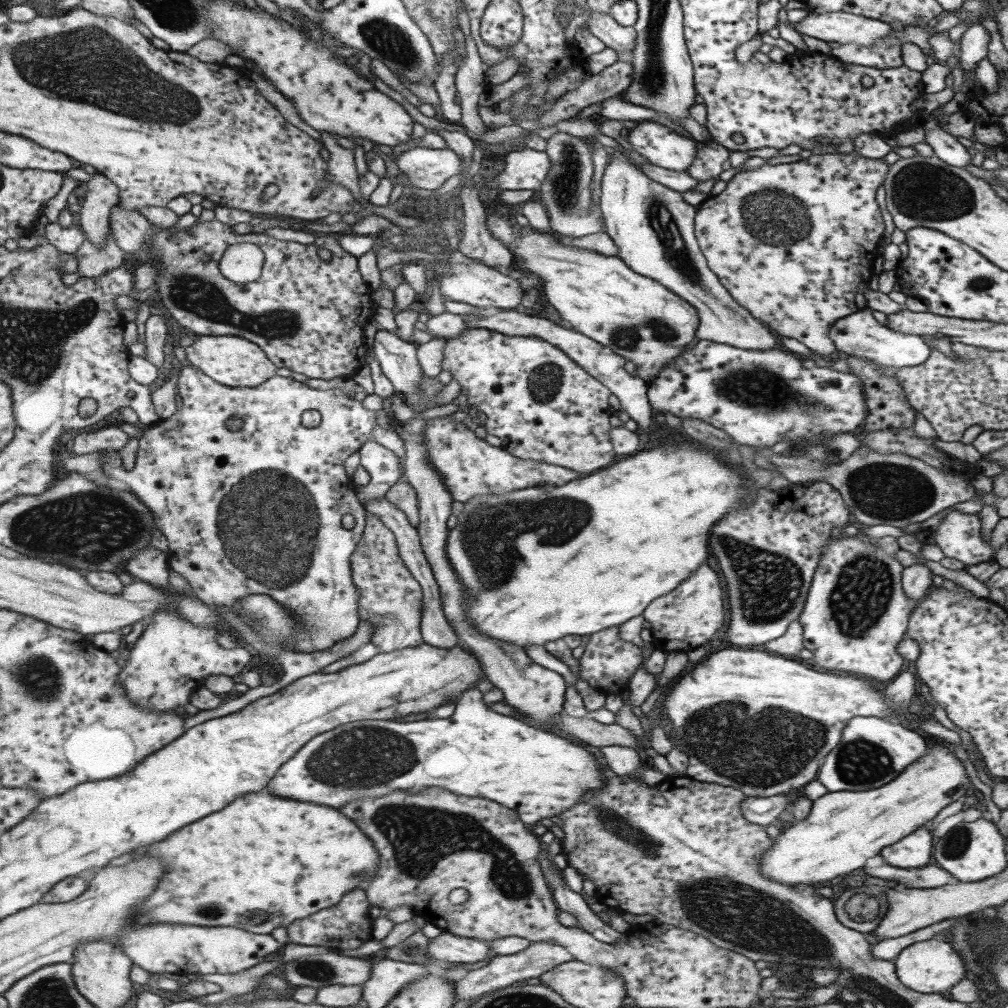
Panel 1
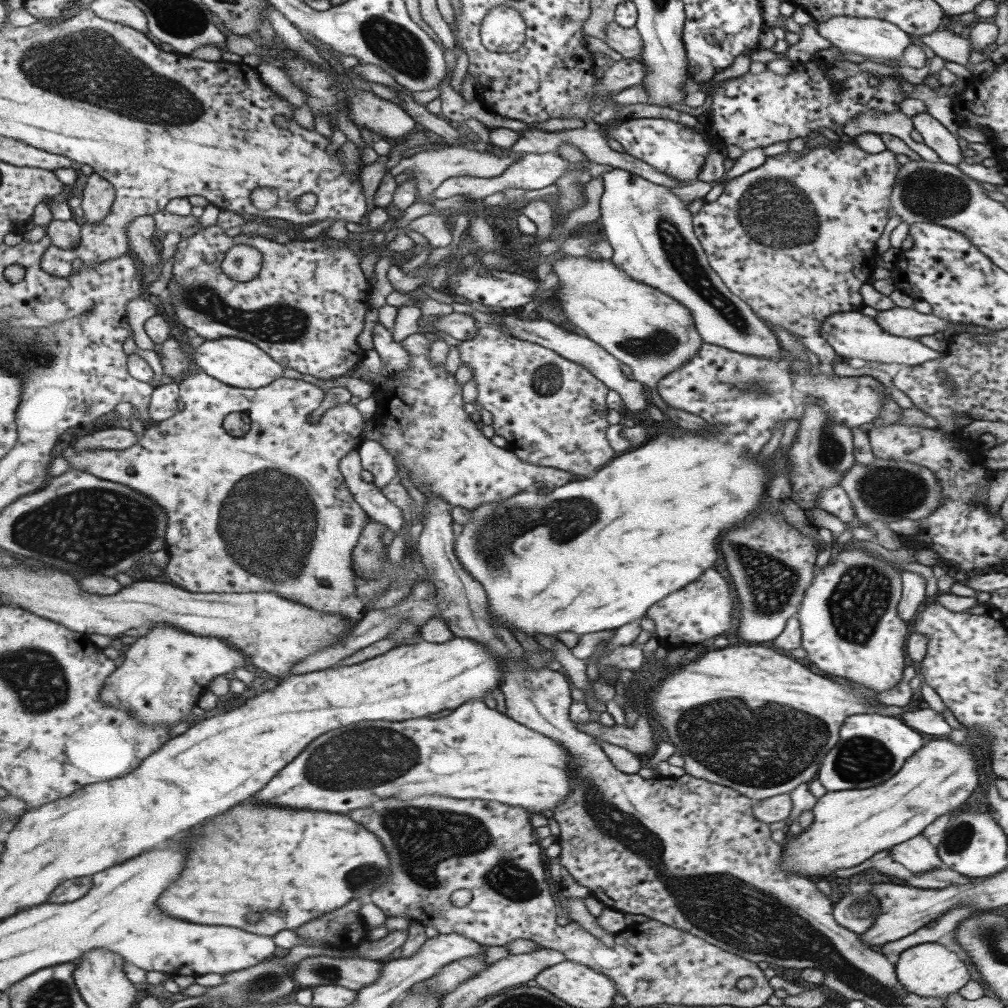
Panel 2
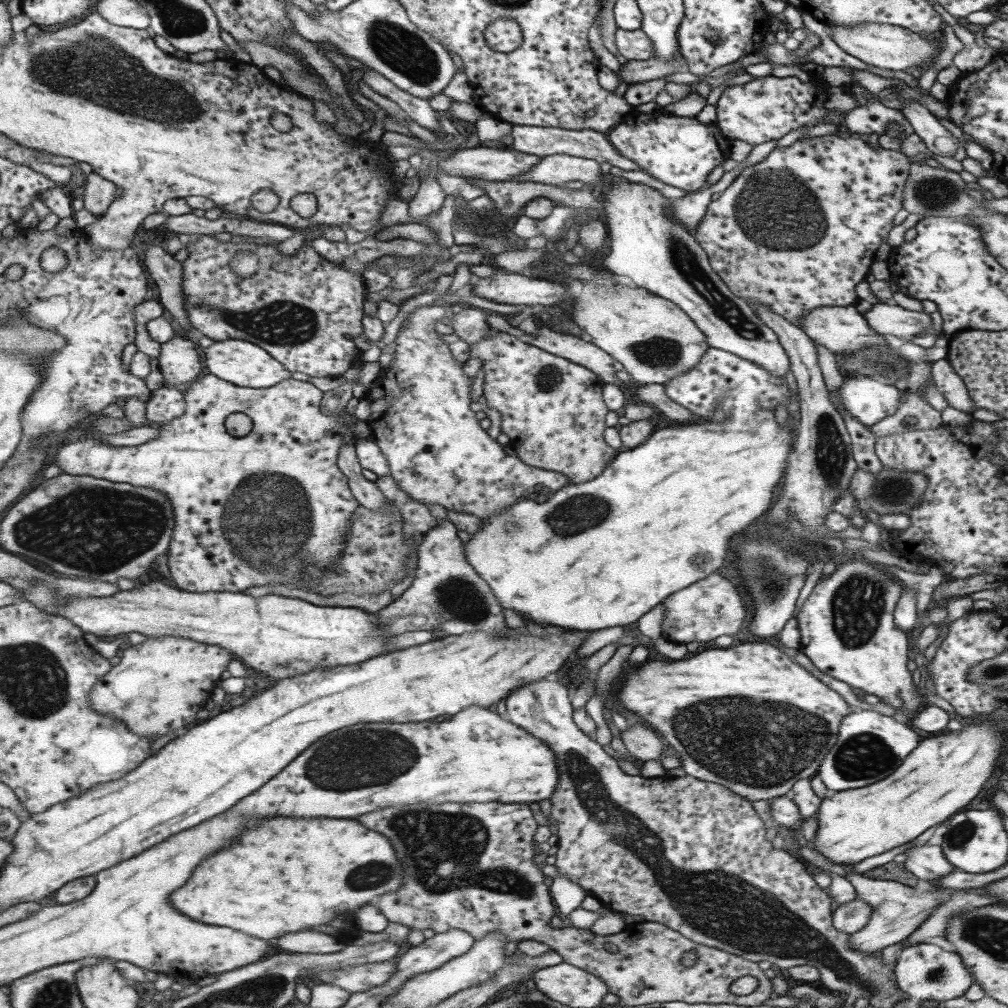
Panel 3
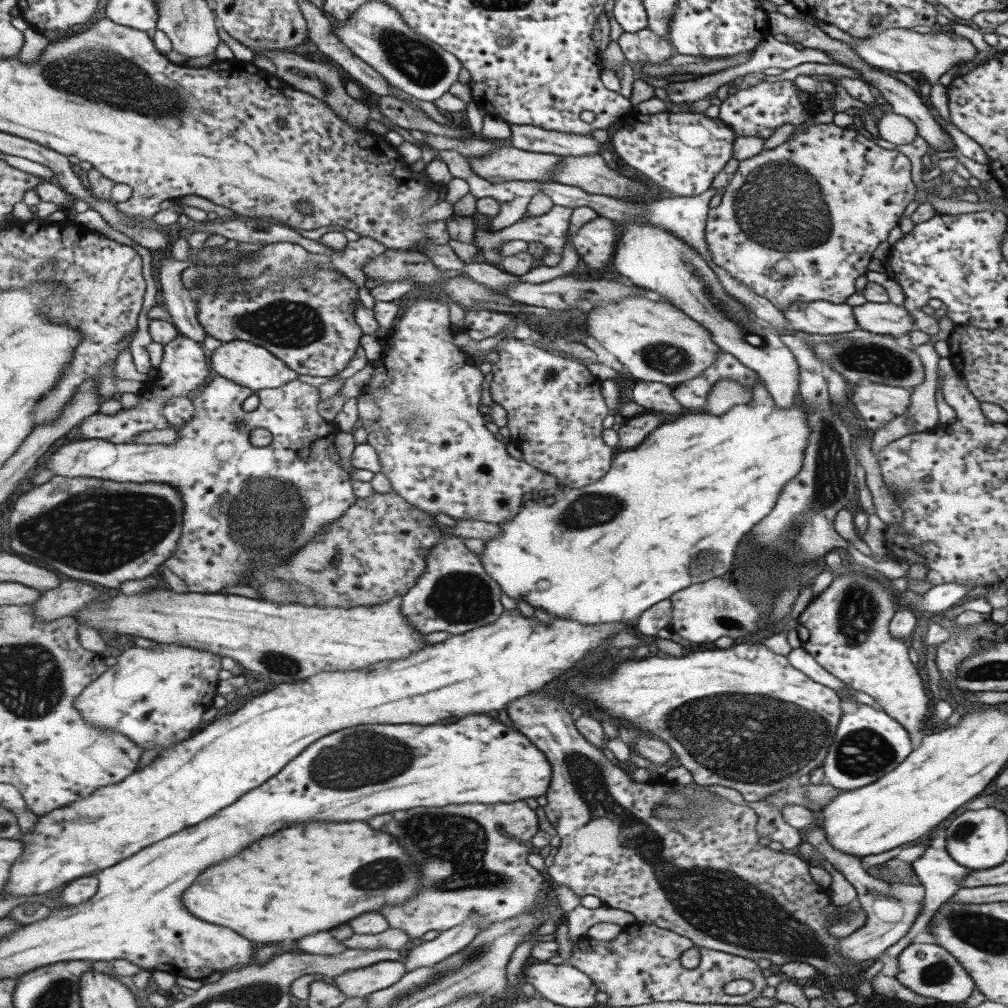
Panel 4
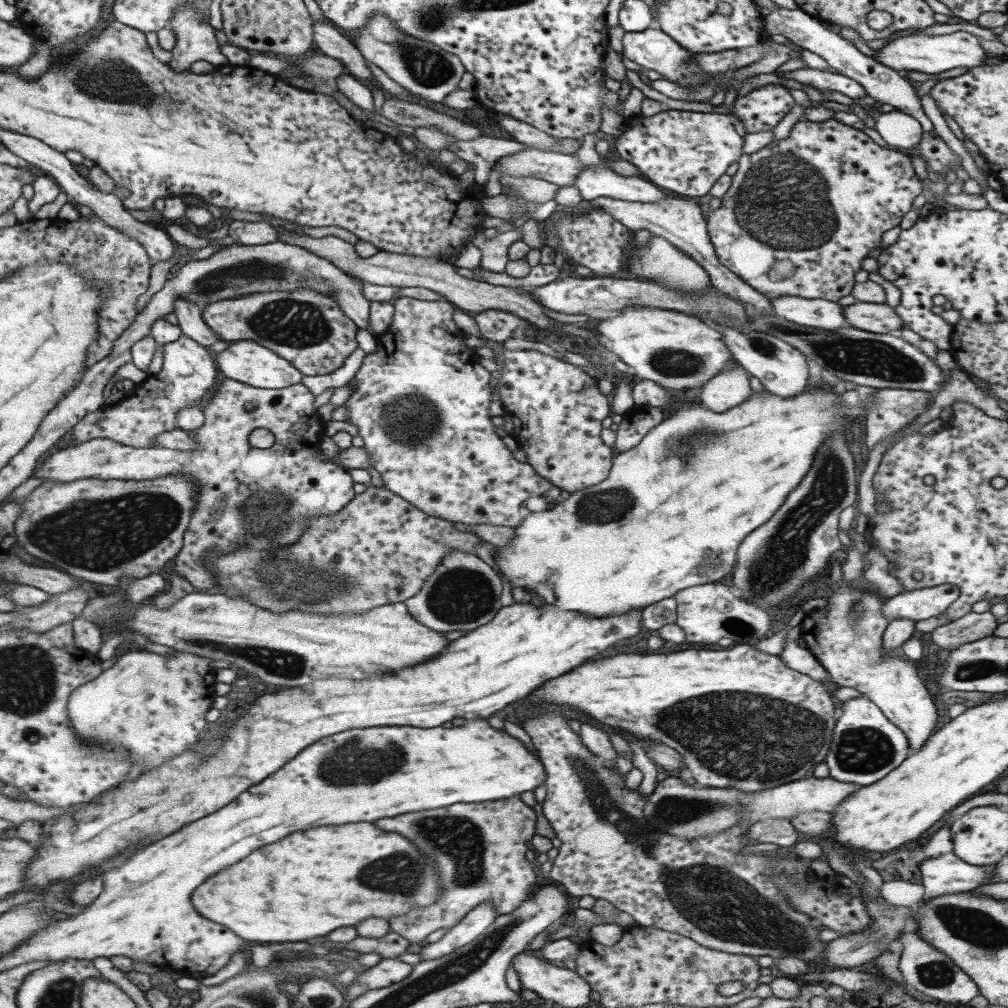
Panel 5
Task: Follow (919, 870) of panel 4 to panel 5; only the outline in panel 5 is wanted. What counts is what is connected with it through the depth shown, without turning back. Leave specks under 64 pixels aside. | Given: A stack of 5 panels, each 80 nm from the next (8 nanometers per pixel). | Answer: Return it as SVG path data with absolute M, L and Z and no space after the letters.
M943 854L939 858L929 858L918 866L923 876L923 898L935 898L947 892L967 892L977 886L983 886L991 876L995 865L971 866L967 862L959 862L953 854Z

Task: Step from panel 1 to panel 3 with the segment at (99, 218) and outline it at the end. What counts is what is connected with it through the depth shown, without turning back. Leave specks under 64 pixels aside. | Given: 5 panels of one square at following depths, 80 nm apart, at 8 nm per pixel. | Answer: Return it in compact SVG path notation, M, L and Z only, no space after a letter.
M92 172L87 177L84 195L82 196L84 209L91 212L93 216L102 217L116 200L115 190L117 188L118 186L114 182Z

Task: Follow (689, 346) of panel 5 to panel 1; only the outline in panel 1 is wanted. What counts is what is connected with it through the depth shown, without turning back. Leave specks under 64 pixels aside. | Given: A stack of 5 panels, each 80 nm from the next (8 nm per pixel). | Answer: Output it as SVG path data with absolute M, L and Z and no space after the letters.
M495 212L486 215L491 232L514 252L514 262L521 272L532 274L541 280L538 283L538 292L546 296L560 318L568 323L573 331L602 344L611 352L622 356L625 361L632 362L637 367L637 378L646 383L651 382L662 368L669 366L675 357L697 341L697 311L652 278L633 273L616 255L605 256L585 249L561 247L557 243L560 237L553 232L541 232L533 226L531 229L521 227L517 231L507 217Z

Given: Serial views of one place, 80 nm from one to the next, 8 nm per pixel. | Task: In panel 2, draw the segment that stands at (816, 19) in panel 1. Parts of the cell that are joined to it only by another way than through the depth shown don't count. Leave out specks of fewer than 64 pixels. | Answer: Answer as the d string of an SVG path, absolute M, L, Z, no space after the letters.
M831 16L823 22L818 22L814 28L819 34L829 40L834 47L842 52L860 54L871 62L886 62L886 60L900 60L902 50L908 44L914 44L914 36L903 32L898 26L875 18L855 18L853 16Z

